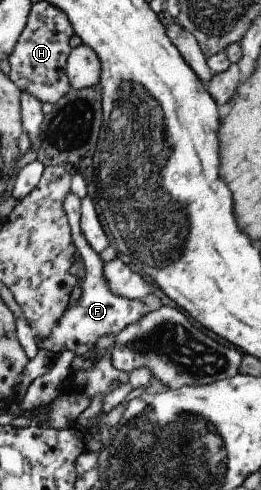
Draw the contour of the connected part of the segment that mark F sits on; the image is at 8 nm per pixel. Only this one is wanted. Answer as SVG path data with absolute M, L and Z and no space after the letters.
M68 192L62 200L62 207L67 217L68 227L74 244L74 249L78 252L78 257L81 259L82 269L79 273L81 277L80 295L77 303L70 308L66 308L62 312L62 316L48 332L48 336L35 335L34 342L38 350L51 351L57 356L63 351L70 350L74 355L85 357L88 350L91 350L96 345L96 340L101 336L113 335L116 336L128 324L136 324L140 322L144 312L144 304L139 299L128 299L124 296L118 296L114 292L110 292L108 282L104 278L104 263L100 260L99 256L92 252L87 246L86 240L82 237L80 231L80 202L77 196Z

